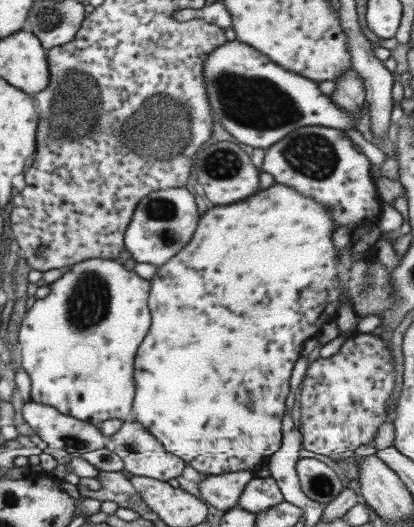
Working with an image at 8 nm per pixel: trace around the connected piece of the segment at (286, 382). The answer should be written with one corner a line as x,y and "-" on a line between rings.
275,184
266,189
260,189
249,200
217,206
201,216
199,226
191,238
189,246
183,246
171,260
157,267
150,280
149,308
151,308
151,326
139,344
135,355
135,399
133,411
135,422
139,422
153,435
165,450
185,461
197,472
206,475
220,475
237,470
251,471
262,466
282,446
282,419
286,416
286,401
290,394
290,378
293,368
300,358
303,343
310,338
318,337
325,324
337,319
341,302
347,298
353,306
354,314
360,318
369,314
383,314
383,310
391,310
395,304
395,289
391,285
391,268
387,268
377,258
377,248
371,248
361,253
349,253
349,245
341,252
333,244
333,232
337,230
331,215
327,216
327,207
315,201
309,195
286,186

